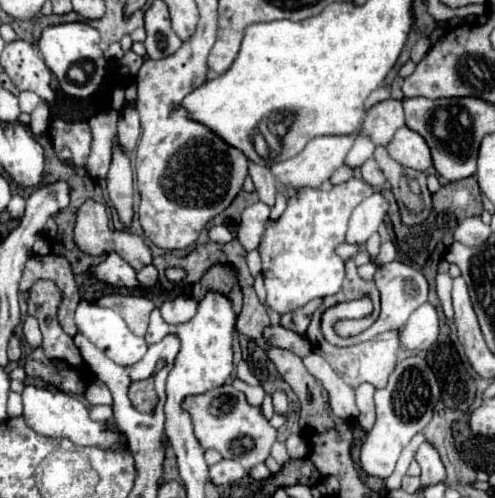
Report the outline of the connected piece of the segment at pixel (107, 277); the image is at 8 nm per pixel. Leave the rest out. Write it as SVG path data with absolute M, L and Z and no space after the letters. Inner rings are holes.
M111 252L101 264L91 266L91 272L105 284L111 286L125 286L135 288L137 286L137 272L115 252Z

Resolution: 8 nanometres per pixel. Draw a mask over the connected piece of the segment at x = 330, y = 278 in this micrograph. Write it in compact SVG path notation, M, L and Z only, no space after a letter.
M349 178L347 182L333 186L329 192L301 188L297 190L297 196L289 198L283 216L277 222L267 222L259 254L267 288L265 304L271 310L287 314L315 298L325 298L341 290L345 262L335 254L335 248L345 242L351 210L361 200L365 200L365 182L361 178Z

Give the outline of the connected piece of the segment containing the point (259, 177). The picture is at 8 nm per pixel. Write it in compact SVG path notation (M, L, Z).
M251 164L249 166L249 174L253 178L253 184L255 184L255 190L259 194L259 200L263 204L267 204L269 208L273 208L275 194L277 194L277 180L271 178L271 172L267 170L267 166Z

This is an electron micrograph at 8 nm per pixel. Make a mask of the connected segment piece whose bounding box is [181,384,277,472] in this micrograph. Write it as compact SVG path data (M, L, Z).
M223 384L219 388L207 390L205 394L187 396L181 406L185 412L191 414L193 430L195 430L199 444L205 450L213 448L221 452L221 456L241 462L241 466L247 472L251 472L253 466L267 460L271 446L277 440L277 430L269 424L269 420L263 418L261 408L247 404L245 394L235 390L231 384Z

